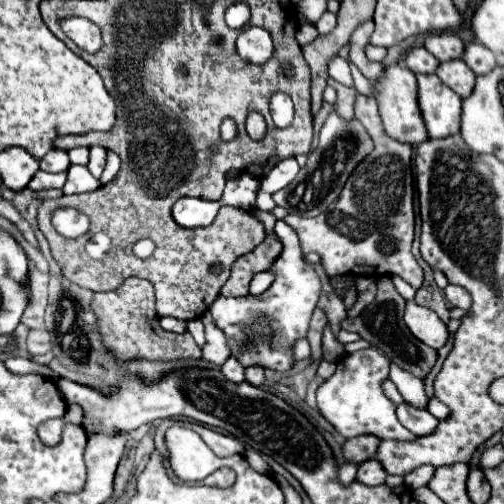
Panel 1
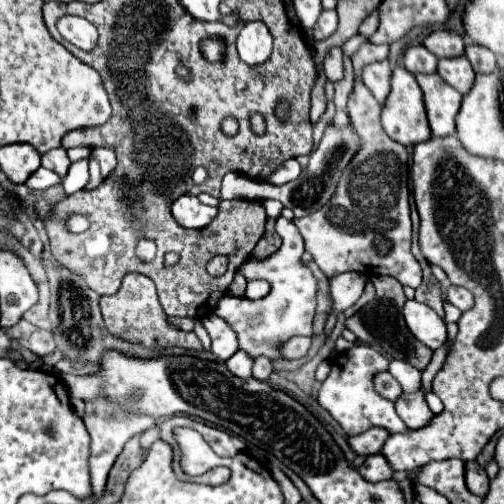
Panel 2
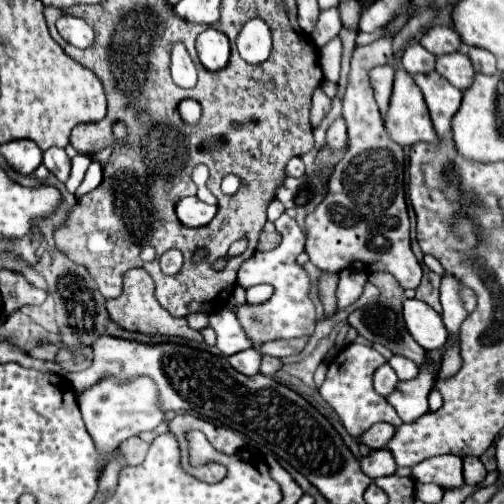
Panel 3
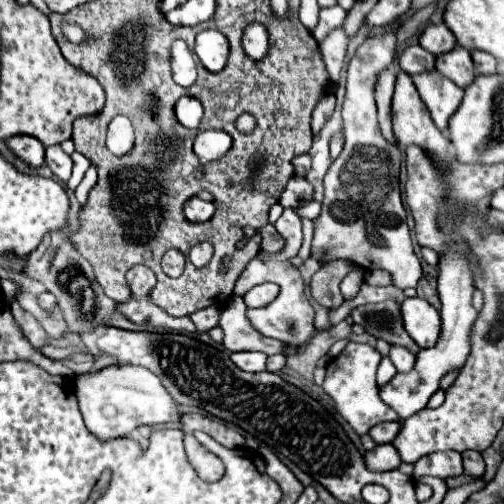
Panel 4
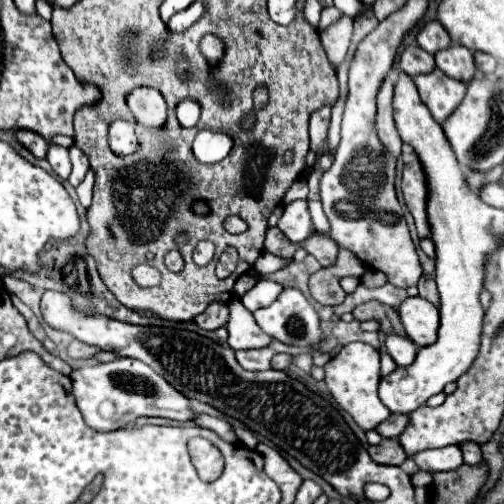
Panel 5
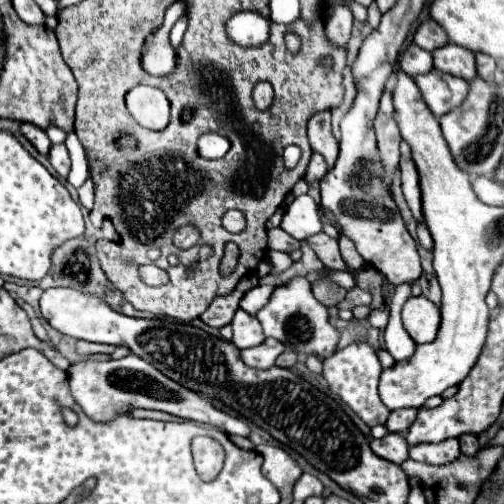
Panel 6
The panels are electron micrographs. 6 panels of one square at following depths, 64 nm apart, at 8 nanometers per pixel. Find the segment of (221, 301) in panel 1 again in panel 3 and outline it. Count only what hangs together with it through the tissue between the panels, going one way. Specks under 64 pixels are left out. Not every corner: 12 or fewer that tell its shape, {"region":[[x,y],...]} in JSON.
{"region":[[284,213],[280,248],[256,252],[240,272],[274,286],[238,318],[250,340],[290,340],[314,332],[310,278],[296,256],[304,234]]}

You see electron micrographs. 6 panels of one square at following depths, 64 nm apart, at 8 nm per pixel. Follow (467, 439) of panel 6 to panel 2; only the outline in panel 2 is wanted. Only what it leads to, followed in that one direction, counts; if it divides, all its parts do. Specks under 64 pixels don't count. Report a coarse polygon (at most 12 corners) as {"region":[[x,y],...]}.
{"region":[[476,460],[466,464],[466,486],[472,494],[488,494],[488,476]]}

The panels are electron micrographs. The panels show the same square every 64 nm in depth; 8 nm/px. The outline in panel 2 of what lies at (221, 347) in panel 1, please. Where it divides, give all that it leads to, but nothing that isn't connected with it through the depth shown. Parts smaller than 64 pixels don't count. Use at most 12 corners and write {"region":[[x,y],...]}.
{"region":[[206,314],[204,328],[212,338],[216,360],[238,352],[236,332],[220,316]]}

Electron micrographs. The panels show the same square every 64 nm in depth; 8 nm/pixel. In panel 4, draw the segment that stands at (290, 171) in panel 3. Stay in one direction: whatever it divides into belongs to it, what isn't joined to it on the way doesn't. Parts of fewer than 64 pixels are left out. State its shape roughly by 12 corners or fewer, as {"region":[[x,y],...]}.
{"region":[[310,154],[294,158],[295,175],[305,176],[312,166]]}

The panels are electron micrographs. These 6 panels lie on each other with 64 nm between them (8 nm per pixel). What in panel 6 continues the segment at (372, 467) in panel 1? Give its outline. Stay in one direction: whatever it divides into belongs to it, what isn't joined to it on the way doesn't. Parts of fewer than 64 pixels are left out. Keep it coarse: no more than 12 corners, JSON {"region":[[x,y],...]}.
{"region":[[390,432],[370,442],[378,456],[402,464],[408,444],[400,432]]}

